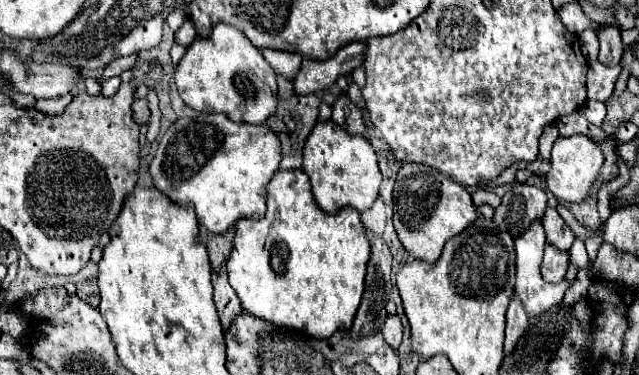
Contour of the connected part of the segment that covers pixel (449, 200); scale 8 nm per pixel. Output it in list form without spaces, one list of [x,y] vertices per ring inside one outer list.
[[[402,164],[394,184],[394,228],[410,256],[424,262],[440,258],[444,242],[476,220],[472,196],[464,186],[426,164]]]

